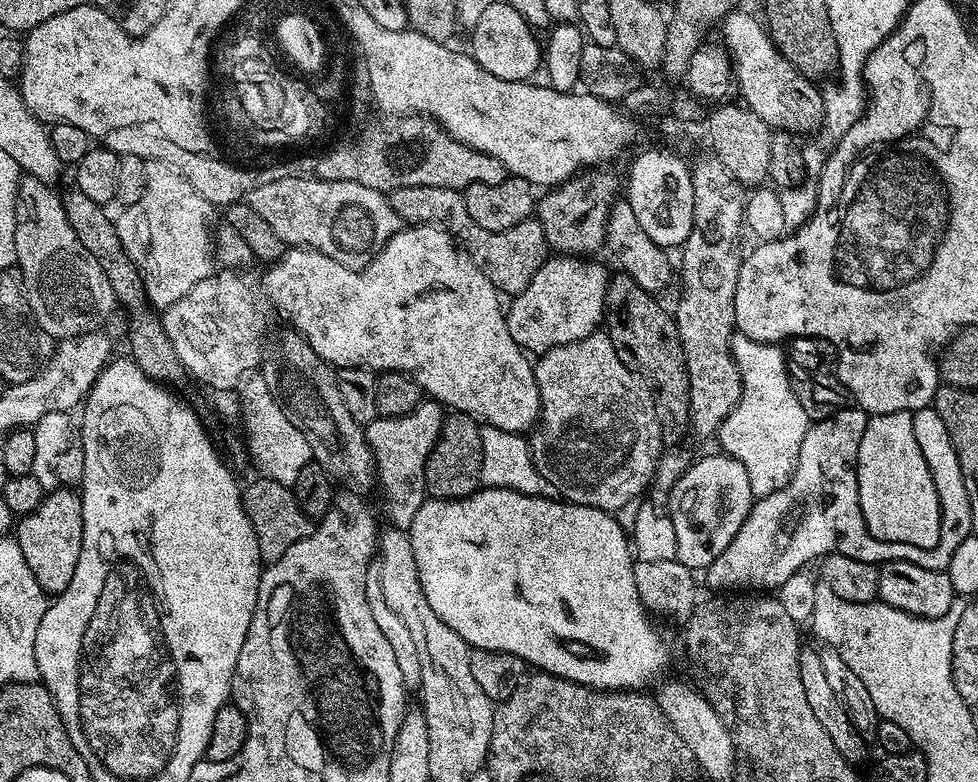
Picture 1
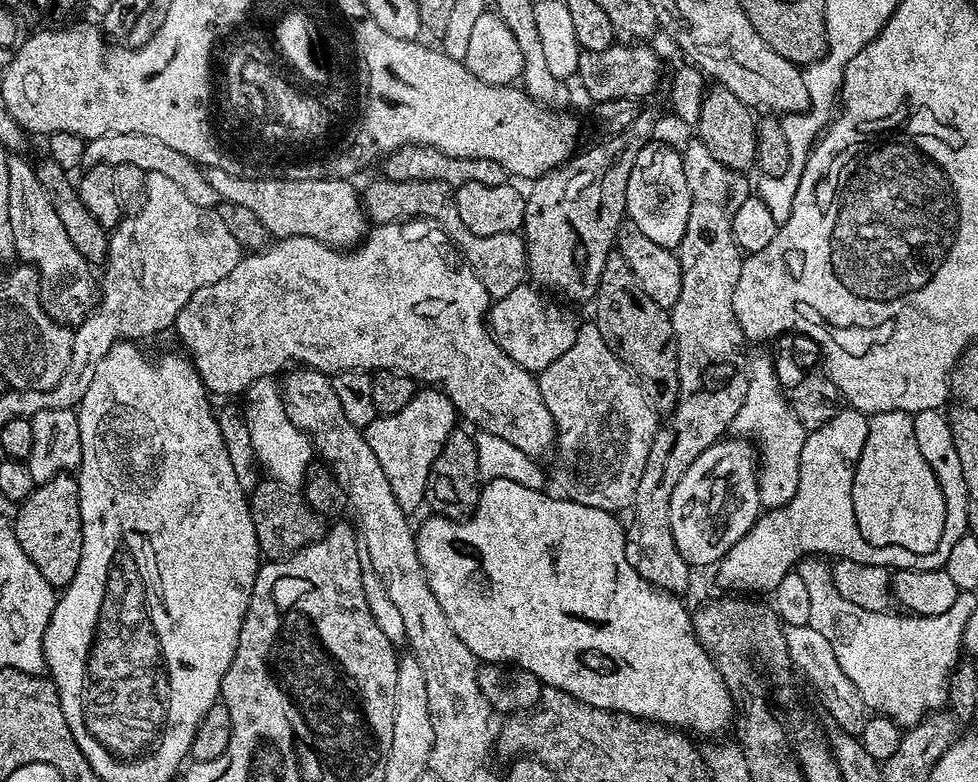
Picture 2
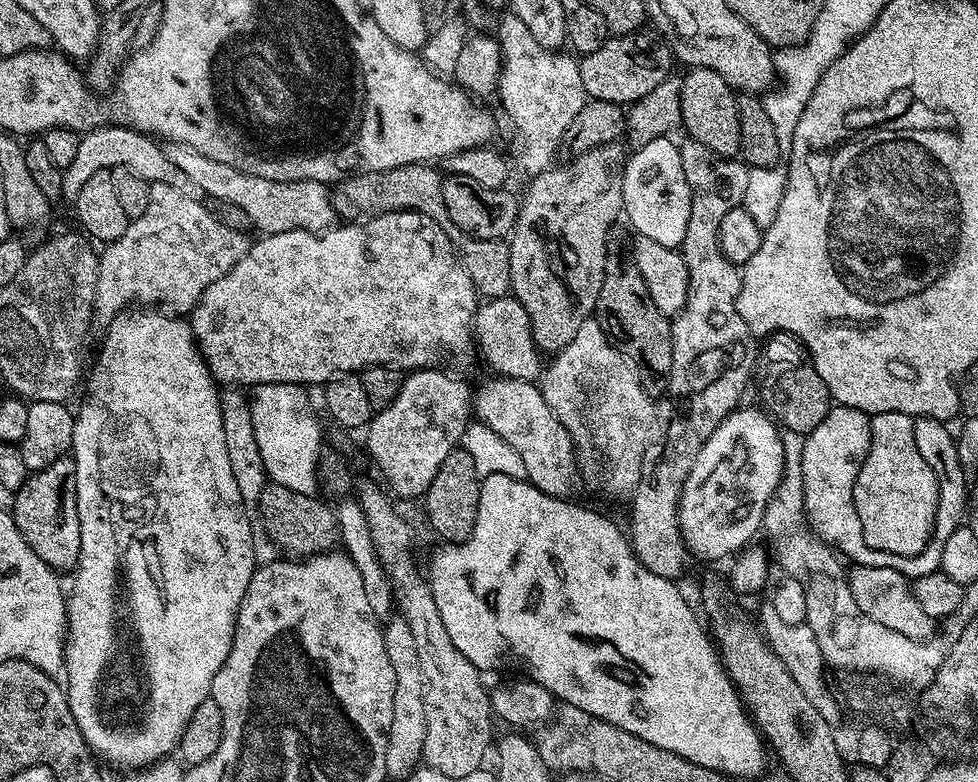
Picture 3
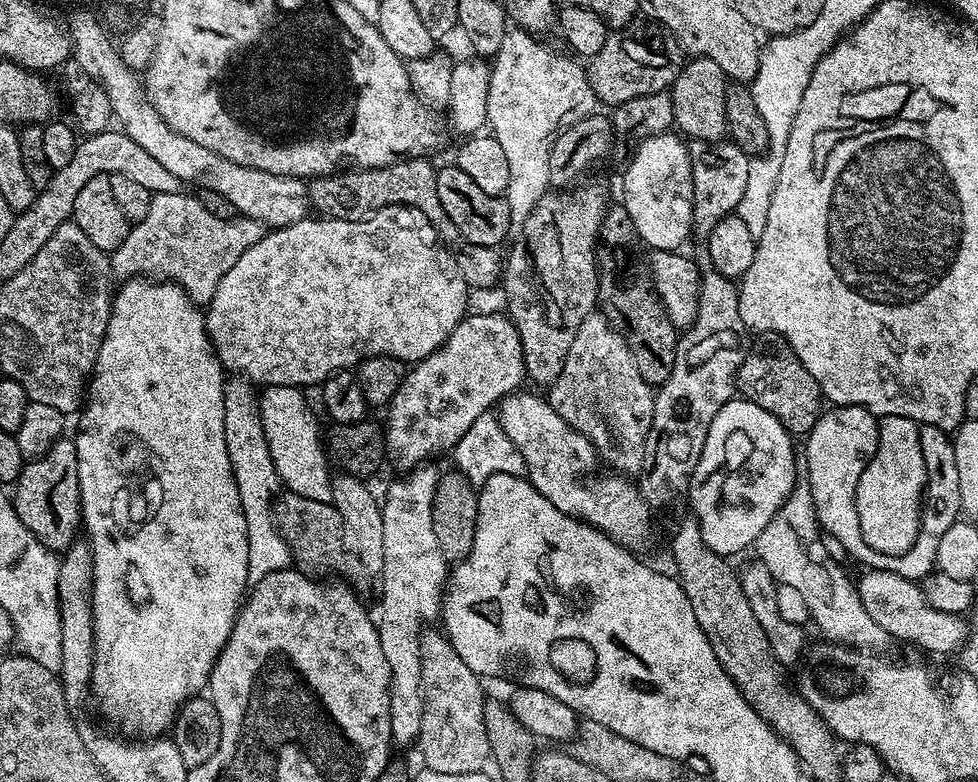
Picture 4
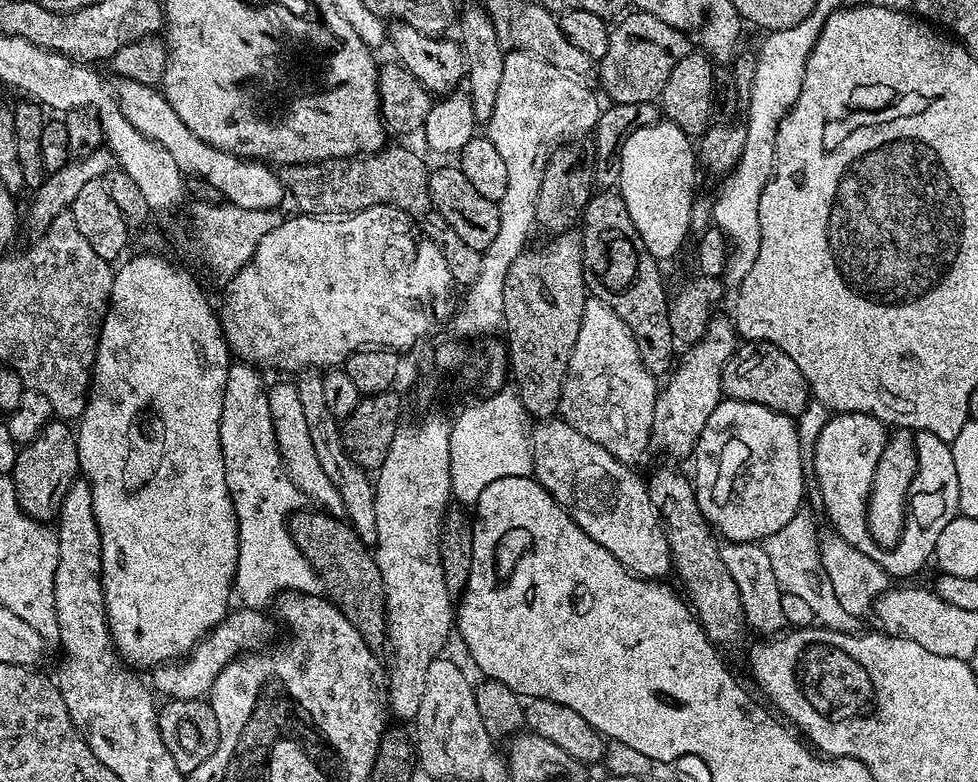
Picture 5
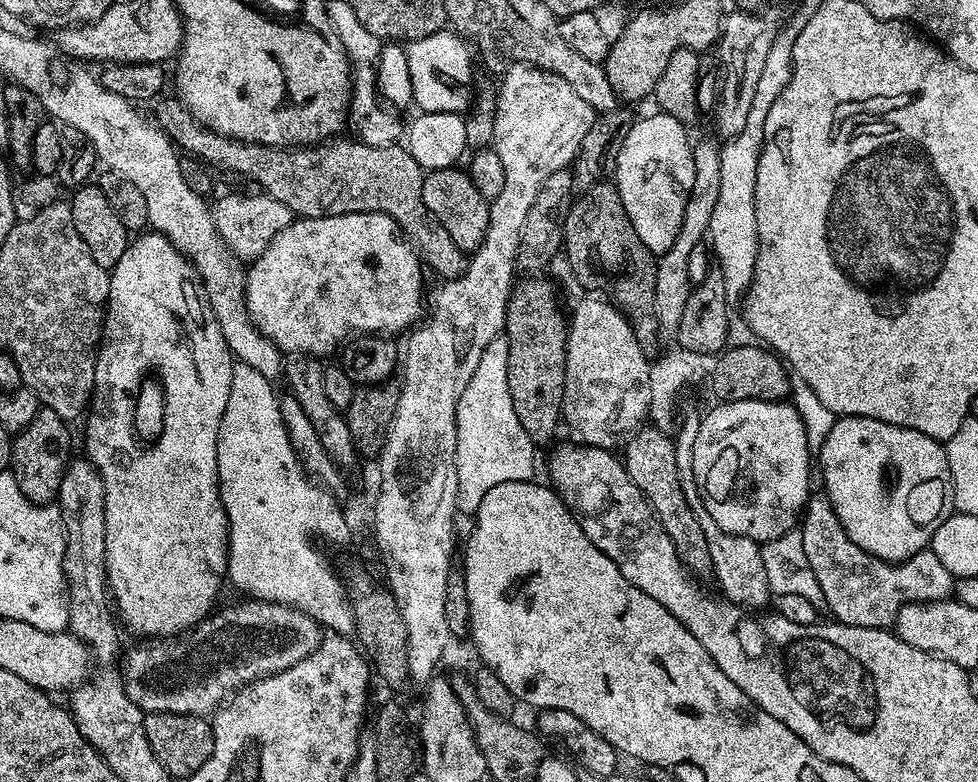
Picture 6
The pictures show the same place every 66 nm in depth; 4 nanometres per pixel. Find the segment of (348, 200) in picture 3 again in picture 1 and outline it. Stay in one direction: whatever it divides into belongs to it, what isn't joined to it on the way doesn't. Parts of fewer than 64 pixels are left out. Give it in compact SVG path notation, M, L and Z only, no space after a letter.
M406 186L390 193L392 209L400 215L404 222L427 222L445 229L453 240L457 241L469 260L475 262L478 270L486 274L486 278L497 292L514 297L534 278L536 271L544 265L550 247L544 236L540 221L529 218L518 222L518 226L510 226L510 230L482 230L474 218L466 211L466 202L457 189L442 186Z

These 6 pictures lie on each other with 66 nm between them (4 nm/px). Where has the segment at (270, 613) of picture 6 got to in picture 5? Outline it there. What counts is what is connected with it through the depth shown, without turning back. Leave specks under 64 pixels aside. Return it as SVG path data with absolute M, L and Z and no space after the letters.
M240 606L237 609L237 612L236 609L229 611L223 622L212 629L192 649L187 658L181 659L179 662L165 663L155 669L157 688L155 688L155 691L157 693L160 691L164 698L174 700L198 700L207 697L212 691L212 683L216 681L220 671L231 660L235 660L241 654L249 653L261 645L258 643L267 638L273 617L271 615L269 615L270 617L264 616L268 614L255 608Z

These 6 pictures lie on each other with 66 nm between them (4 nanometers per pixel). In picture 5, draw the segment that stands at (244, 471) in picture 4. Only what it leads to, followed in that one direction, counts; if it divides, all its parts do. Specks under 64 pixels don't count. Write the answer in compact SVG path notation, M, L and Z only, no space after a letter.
M247 362L229 363L228 373L226 374L226 390L222 398L222 418L220 419L220 441L222 442L222 458L226 466L226 486L232 495L234 502L234 514L238 518L238 526L240 527L240 553L238 554L238 566L236 567L236 579L234 581L235 591L238 593L239 603L246 608L255 608L257 610L267 609L267 604L271 605L281 594L289 592L307 592L315 593L318 588L318 577L310 566L310 562L306 562L306 558L298 550L298 546L294 546L294 538L288 533L288 522L293 512L299 512L305 507L306 498L294 486L294 482L289 478L288 471L284 468L284 463L280 457L278 450L278 442L274 438L274 422L270 422L270 402L268 401L268 388L262 377L261 369Z

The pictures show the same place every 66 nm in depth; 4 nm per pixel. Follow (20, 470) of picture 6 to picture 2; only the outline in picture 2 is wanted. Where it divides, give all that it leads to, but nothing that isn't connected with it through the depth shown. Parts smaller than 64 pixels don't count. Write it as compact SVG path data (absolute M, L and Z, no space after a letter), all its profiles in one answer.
M72 474L55 476L45 484L36 484L30 495L19 501L16 520L11 521L18 546L53 589L63 590L74 578L82 554L82 518L80 486Z

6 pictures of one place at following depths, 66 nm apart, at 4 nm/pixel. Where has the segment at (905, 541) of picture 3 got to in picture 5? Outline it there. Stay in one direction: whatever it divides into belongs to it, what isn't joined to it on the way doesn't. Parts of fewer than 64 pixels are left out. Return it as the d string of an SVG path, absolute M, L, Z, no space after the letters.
M895 429L879 456L871 480L871 494L868 496L868 532L882 548L893 548L902 538L907 523L907 497L916 480L916 472L915 435L909 429Z

